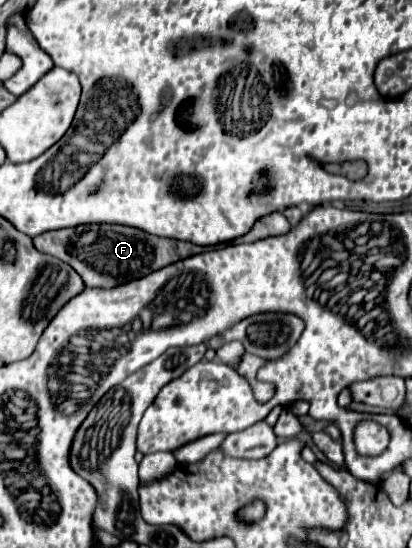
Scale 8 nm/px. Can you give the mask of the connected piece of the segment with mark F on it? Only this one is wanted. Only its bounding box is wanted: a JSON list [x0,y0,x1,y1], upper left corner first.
[32,223,208,287]

